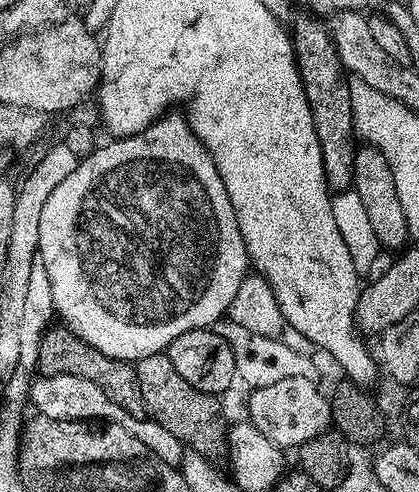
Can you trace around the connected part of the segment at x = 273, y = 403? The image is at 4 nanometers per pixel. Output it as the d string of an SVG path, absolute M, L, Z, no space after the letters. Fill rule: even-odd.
M305 376L283 378L279 382L271 382L271 386L254 388L249 396L248 423L257 427L263 438L275 442L275 446L282 450L300 449L306 440L315 438L326 431L331 424L331 404L328 399L321 397L319 389L313 385L314 381Z

